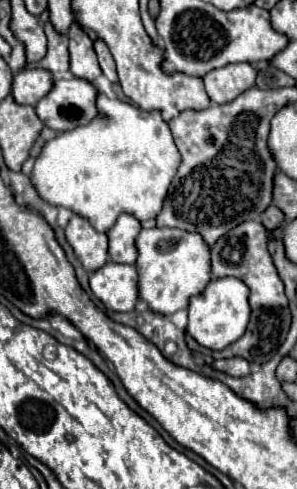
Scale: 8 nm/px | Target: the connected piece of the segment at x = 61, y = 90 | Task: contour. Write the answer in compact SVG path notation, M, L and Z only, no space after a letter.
M59 79L35 109L49 129L61 133L89 125L99 117L97 95L99 89L85 79Z

